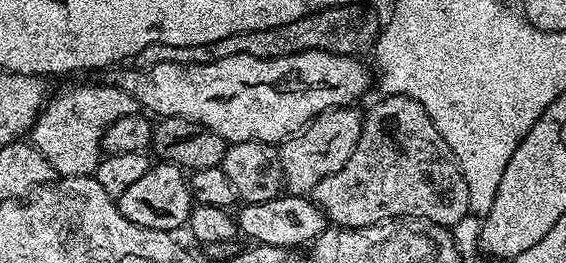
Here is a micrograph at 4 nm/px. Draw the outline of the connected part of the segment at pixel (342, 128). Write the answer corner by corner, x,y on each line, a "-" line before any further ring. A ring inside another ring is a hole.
338,107
313,119
305,129
291,135
279,147
285,191
303,196
313,193
316,184
347,163
362,131
363,113
355,107

